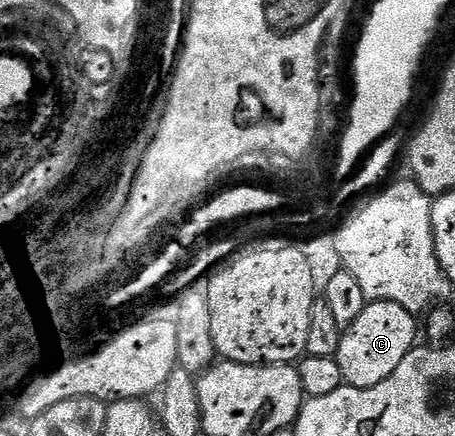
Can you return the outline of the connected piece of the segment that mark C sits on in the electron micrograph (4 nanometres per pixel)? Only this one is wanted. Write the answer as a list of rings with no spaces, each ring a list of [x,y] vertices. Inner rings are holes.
[[[391,301],[366,302],[363,313],[355,317],[350,327],[344,328],[341,336],[335,358],[342,380],[348,386],[359,389],[371,389],[371,385],[387,381],[387,377],[395,373],[395,368],[402,363],[403,357],[407,357],[407,353],[418,342],[417,322],[414,315],[403,309],[403,305],[395,305]]]

